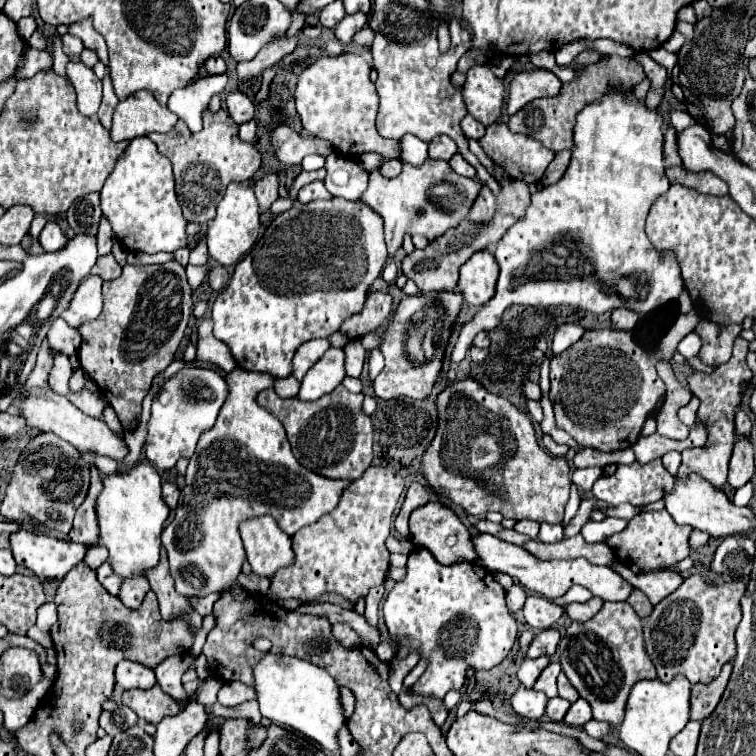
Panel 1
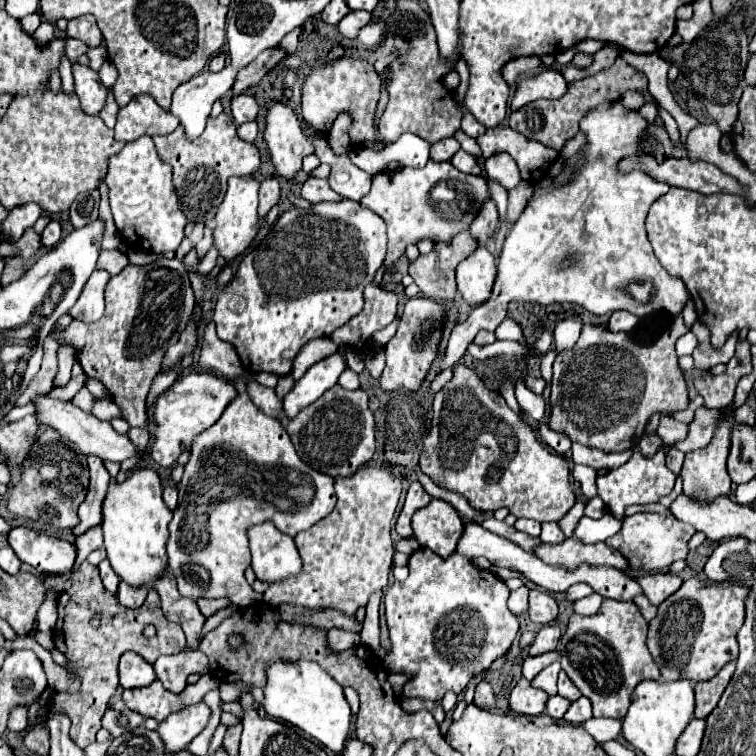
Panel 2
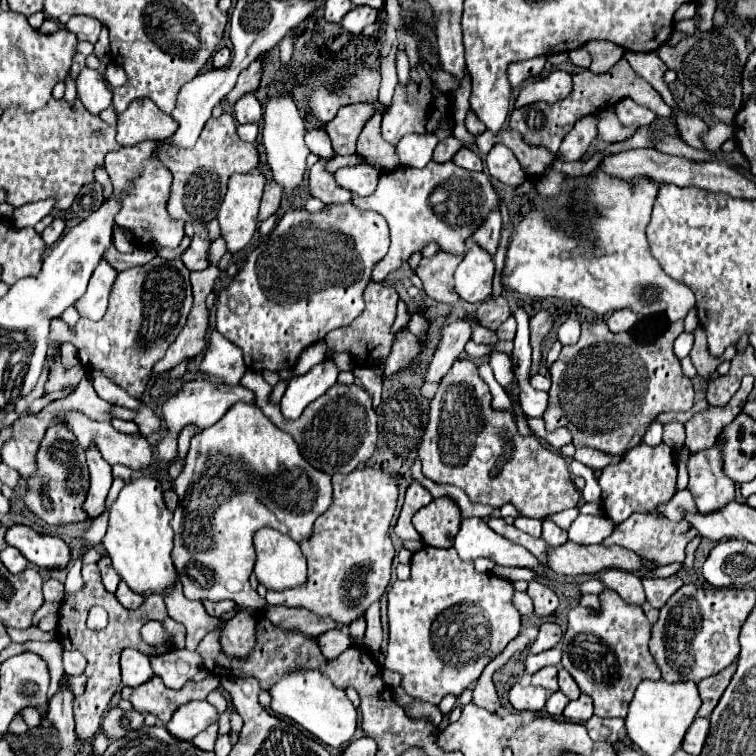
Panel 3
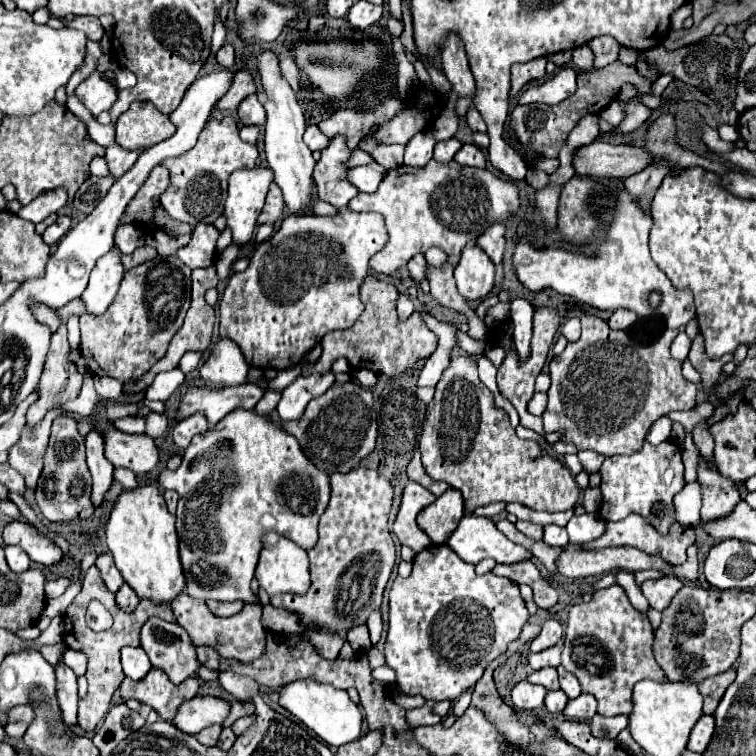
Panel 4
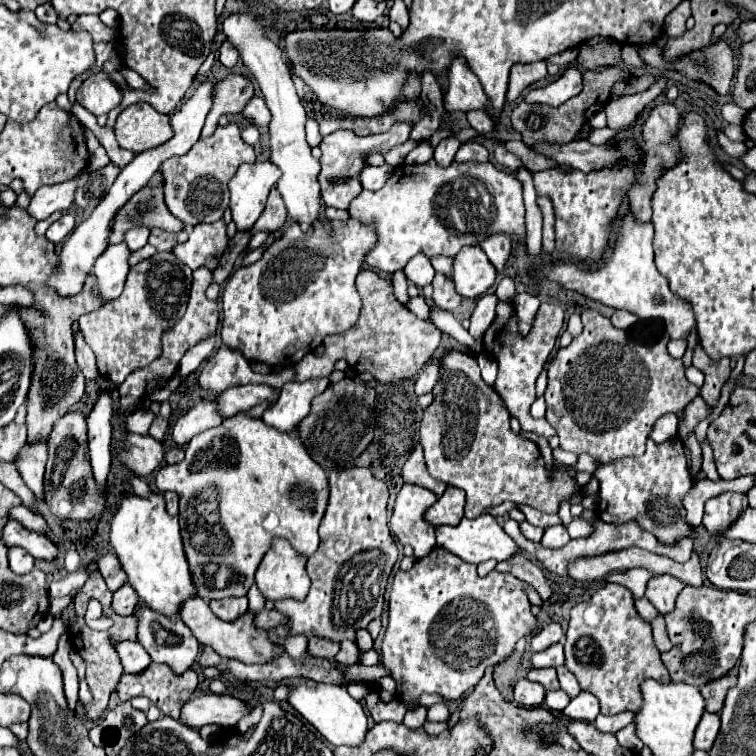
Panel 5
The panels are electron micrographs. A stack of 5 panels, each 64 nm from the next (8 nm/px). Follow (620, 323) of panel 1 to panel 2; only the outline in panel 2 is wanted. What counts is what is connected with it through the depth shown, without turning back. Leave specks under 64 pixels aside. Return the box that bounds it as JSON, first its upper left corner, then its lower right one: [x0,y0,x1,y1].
[608,310,638,332]

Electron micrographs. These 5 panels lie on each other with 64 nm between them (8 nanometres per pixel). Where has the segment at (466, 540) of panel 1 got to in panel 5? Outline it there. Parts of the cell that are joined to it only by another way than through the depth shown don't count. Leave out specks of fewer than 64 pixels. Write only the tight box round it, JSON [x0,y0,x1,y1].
[426,486,466,526]

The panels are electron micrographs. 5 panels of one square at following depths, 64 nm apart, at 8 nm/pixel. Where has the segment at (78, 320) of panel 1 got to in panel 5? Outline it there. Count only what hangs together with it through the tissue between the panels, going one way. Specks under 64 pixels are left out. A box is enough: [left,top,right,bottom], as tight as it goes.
[94,242,130,300]

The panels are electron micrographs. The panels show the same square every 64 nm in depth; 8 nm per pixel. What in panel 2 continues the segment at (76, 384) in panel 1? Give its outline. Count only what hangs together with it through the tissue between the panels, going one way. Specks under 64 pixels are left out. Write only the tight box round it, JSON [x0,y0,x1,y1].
[47,373,87,402]

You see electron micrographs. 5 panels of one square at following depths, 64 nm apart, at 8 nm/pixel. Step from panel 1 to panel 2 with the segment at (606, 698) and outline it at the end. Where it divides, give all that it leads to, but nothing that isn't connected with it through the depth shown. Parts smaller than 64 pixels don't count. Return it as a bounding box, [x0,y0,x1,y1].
[558,600,660,718]

